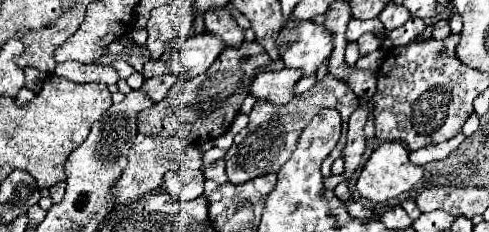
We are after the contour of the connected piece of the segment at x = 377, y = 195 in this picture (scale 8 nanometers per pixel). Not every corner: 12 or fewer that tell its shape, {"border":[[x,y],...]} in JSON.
{"border":[[382,142],[356,192],[386,202],[416,186],[422,166],[398,142]]}

